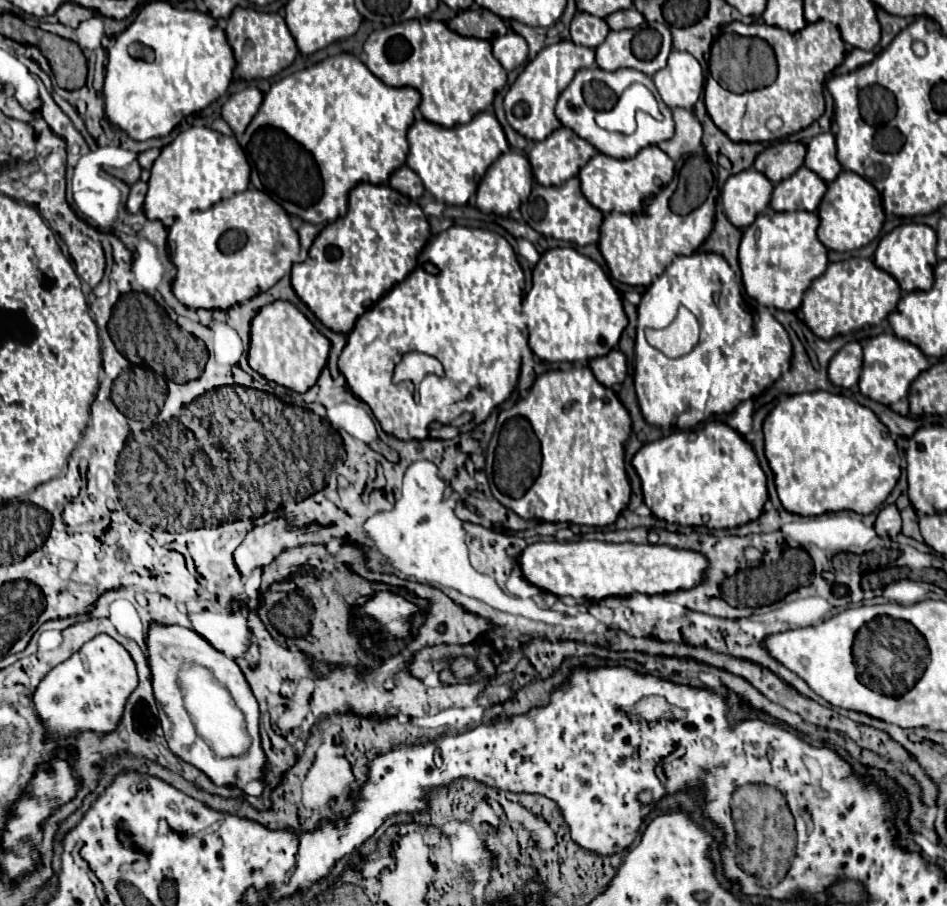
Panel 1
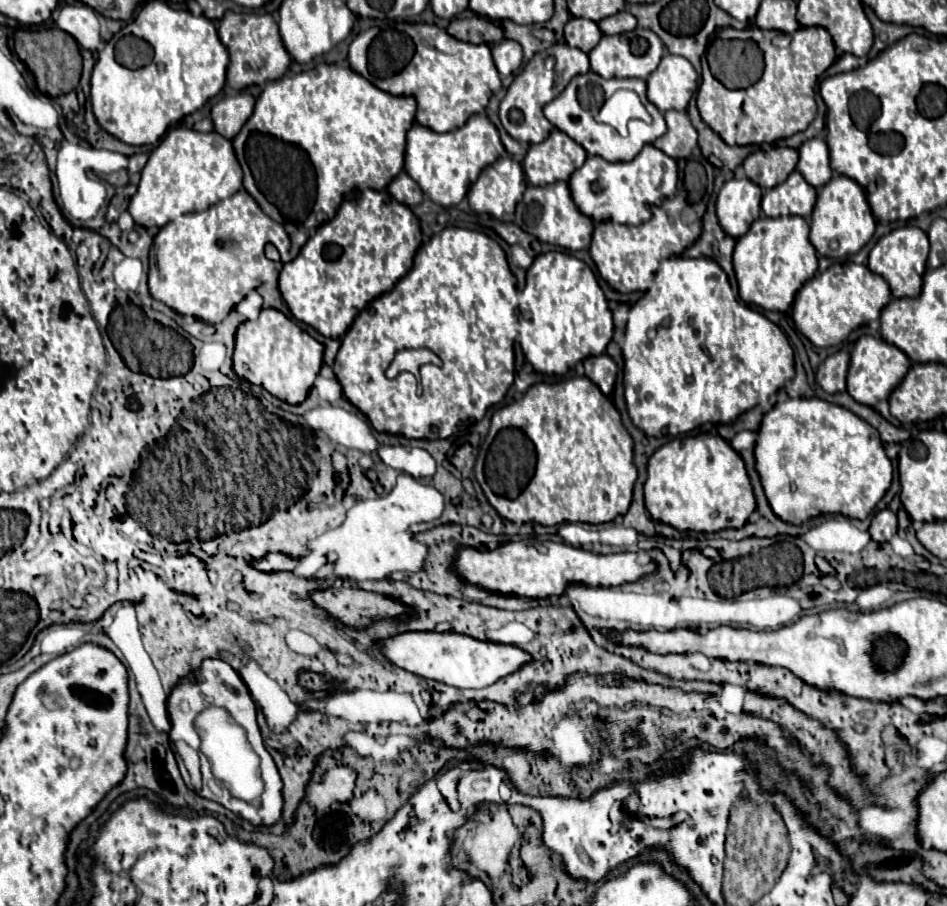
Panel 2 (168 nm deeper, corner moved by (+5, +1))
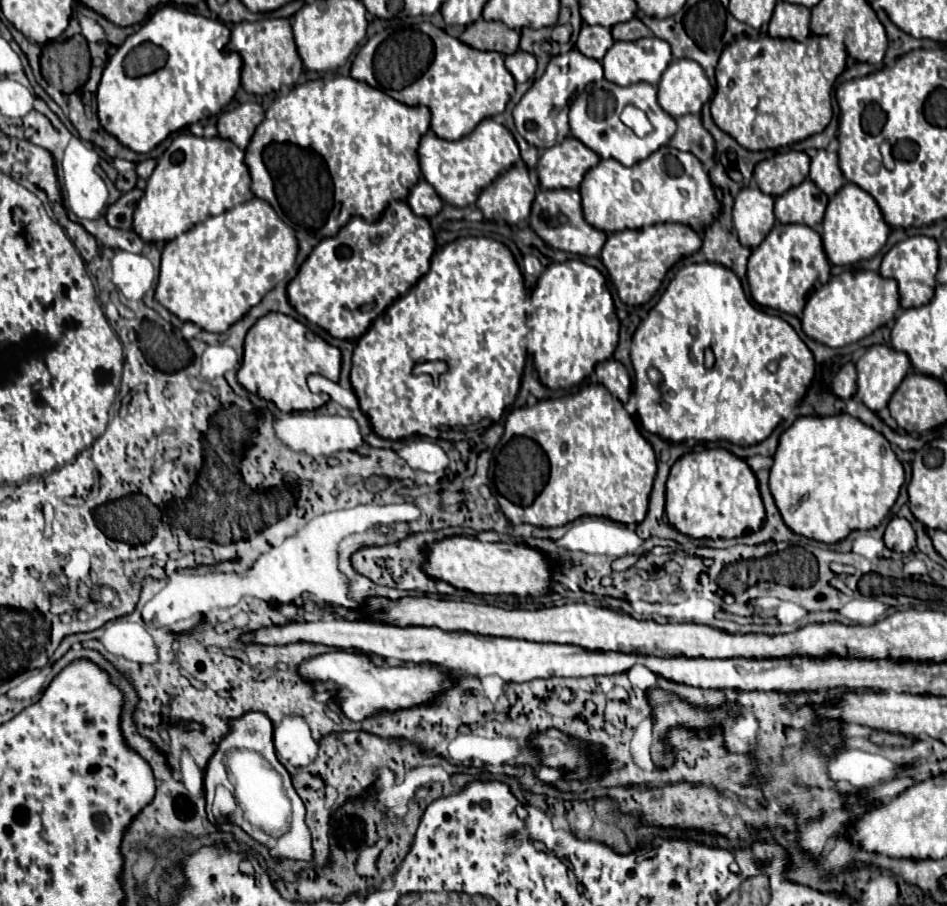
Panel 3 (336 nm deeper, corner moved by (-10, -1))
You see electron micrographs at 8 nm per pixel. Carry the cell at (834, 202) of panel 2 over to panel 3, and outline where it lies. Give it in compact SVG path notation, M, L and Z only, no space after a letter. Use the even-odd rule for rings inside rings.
M843 185L835 197L829 199L823 217L823 249L833 265L851 265L863 259L871 259L887 243L889 225L885 223L875 199L857 185Z

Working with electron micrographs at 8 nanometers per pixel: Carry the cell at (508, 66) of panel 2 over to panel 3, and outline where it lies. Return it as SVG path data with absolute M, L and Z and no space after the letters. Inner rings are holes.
M517 51L517 53L505 57L505 67L517 83L525 83L533 77L533 73L537 69L537 63L535 63L535 57L531 53Z

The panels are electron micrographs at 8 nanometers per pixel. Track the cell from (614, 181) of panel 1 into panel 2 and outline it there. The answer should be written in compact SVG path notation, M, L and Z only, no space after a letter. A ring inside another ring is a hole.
M644 145L644 149L626 163L610 163L602 157L590 155L586 163L572 173L568 183L576 207L592 221L640 225L652 217L652 209L658 207L664 197L674 195L678 183L678 165L654 145Z

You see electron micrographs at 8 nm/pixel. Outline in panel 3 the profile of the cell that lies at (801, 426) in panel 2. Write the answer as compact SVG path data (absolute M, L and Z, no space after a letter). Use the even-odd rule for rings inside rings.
M851 415L801 417L783 435L773 457L769 487L785 525L803 537L833 545L851 531L881 525L905 481L889 441Z

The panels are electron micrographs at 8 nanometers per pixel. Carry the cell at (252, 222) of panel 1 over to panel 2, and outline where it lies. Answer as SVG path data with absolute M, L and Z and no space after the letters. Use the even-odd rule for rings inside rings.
M240 189L232 197L208 207L200 213L188 213L182 215L168 225L160 229L160 233L154 237L154 257L150 259L150 273L148 273L148 287L150 295L168 307L172 307L180 315L194 315L210 325L220 323L236 303L240 303L252 289L258 289L264 283L262 271L280 271L284 263L292 261L290 257L290 237L284 231L284 227L276 221L272 221L260 205L254 201L248 191ZM272 243L278 253L280 261L274 263L264 257L264 247Z

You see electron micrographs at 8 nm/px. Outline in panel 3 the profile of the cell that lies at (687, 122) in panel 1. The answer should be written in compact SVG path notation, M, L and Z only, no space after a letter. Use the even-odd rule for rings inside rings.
M683 115L677 119L677 133L669 141L679 151L693 153L699 161L707 161L715 153L715 141L703 127L699 115Z

